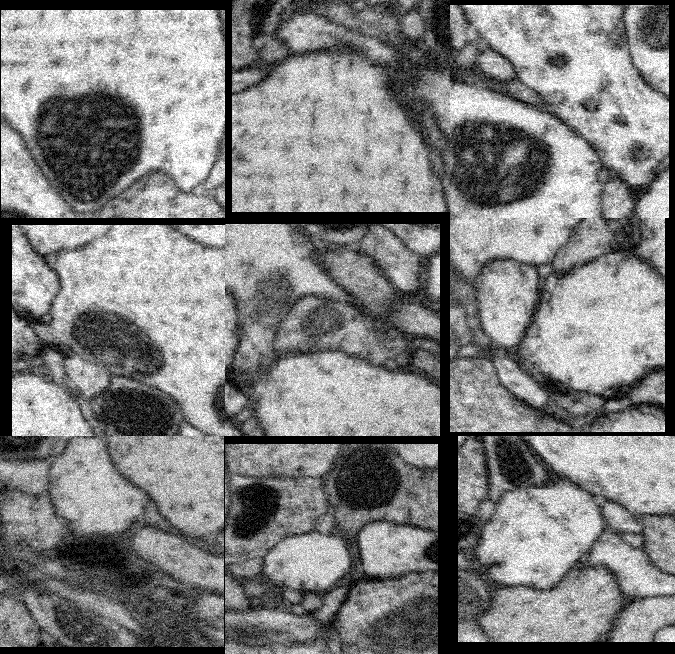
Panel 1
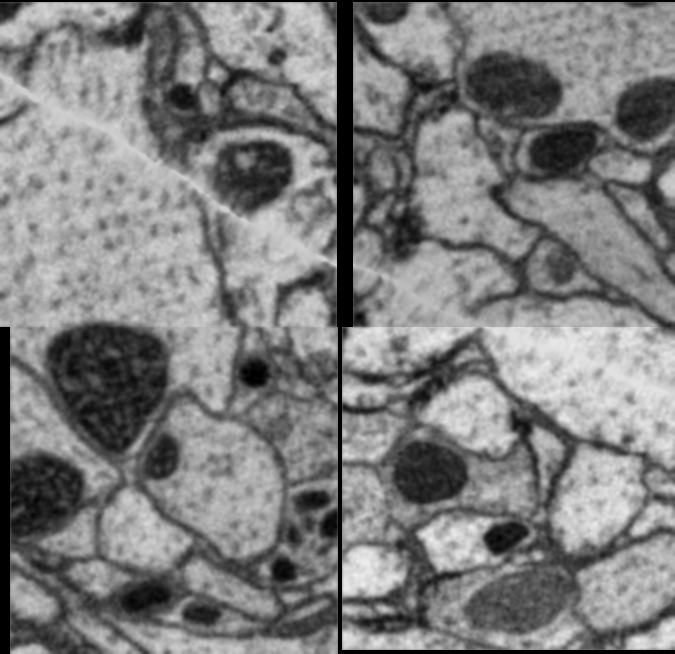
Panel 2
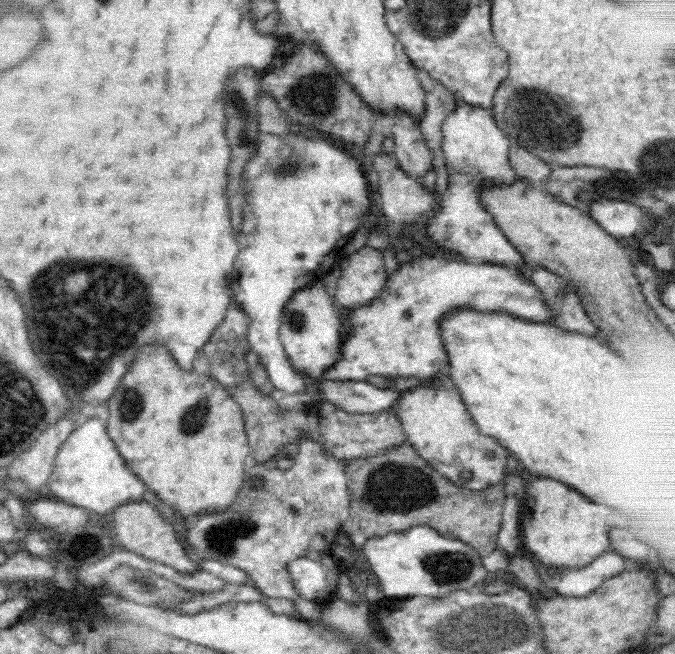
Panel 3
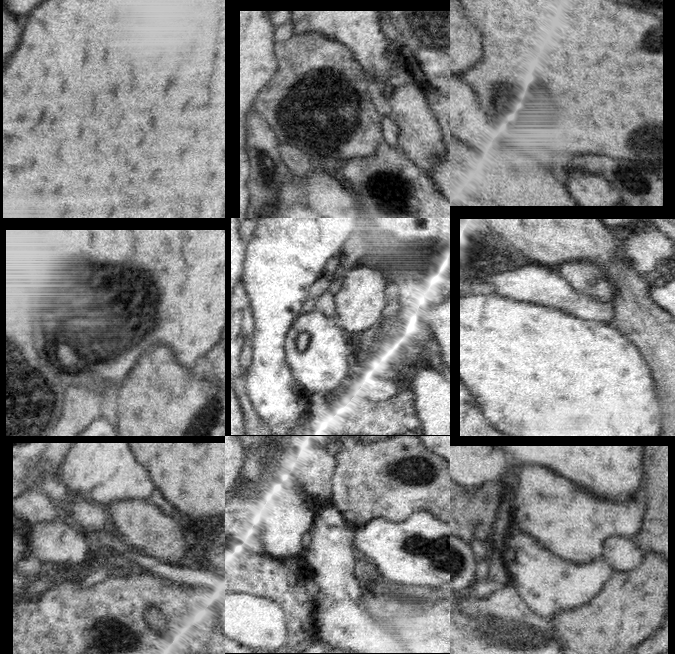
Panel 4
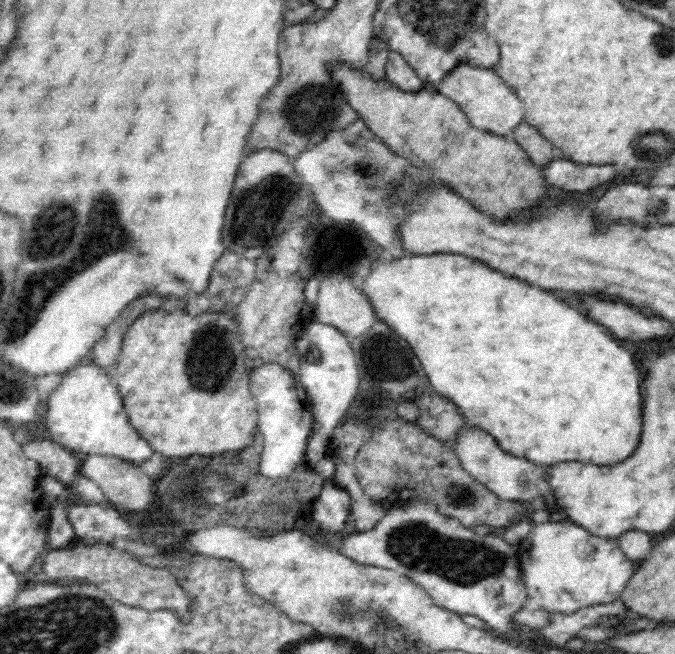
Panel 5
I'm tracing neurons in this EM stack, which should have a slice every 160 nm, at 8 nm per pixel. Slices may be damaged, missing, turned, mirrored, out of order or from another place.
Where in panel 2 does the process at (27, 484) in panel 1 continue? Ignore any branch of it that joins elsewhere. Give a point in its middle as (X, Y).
(77, 540)

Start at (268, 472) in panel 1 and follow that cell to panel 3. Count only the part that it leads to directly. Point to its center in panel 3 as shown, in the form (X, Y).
(347, 436)

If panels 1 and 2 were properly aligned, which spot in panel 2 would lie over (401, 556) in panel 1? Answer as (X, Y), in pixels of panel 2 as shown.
(472, 542)

